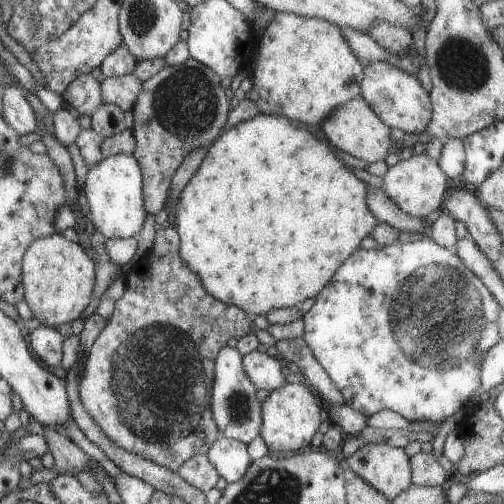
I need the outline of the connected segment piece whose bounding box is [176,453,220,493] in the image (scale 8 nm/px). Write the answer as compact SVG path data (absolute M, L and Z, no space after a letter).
M205 453L188 458L176 472L185 482L204 493L211 490L220 477Z

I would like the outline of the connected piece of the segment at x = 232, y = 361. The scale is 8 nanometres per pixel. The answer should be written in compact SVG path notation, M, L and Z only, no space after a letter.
M221 347L220 352L216 354L211 393L213 418L219 434L246 445L257 432L260 432L263 414L259 412L259 402L255 400L255 387L245 374L243 356L235 347Z

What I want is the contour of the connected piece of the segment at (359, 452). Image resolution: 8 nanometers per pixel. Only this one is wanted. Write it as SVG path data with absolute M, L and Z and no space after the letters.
M367 443L345 457L349 468L392 501L409 486L409 460L401 447Z

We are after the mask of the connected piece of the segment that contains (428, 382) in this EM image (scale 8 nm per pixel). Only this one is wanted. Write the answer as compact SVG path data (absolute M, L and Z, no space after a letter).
M428 236L414 242L407 241L407 244L401 244L401 241L397 240L387 246L357 250L356 253L345 258L340 268L333 273L329 284L329 288L321 289L312 307L303 314L301 319L304 322L304 329L300 337L305 341L313 358L335 384L347 405L368 417L387 409L400 414L408 421L434 423L444 421L457 408L463 408L463 404L467 403L471 394L479 386L479 372L481 372L481 361L485 353L496 342L501 342L501 322L497 322L497 314L501 314L501 308L495 298L489 298L488 287L477 280L477 275L474 275L460 258L457 258L453 252L449 252L449 249L441 248L440 244Z

